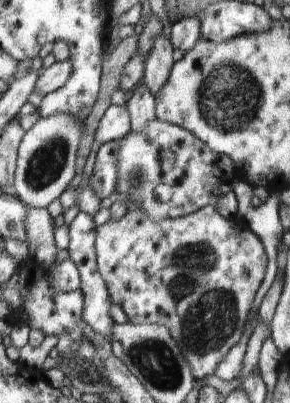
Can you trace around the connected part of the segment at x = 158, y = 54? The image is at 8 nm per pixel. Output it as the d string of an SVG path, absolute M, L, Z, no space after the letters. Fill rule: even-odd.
M161 33L155 38L151 51L146 57L142 82L155 97L169 79L172 65L175 63L173 61L173 50L174 47L170 39Z

